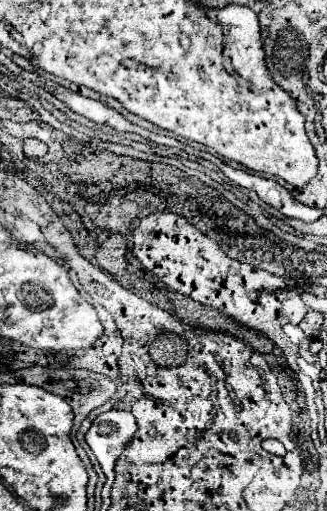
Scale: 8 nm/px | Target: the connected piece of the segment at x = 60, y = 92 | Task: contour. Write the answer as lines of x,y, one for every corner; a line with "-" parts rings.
54,86
52,94
62,100
66,106
70,106
70,110
74,110
76,114
82,114
86,116
88,120
96,122
96,124
106,124
106,126
112,126
120,132
148,132
132,122
128,122
126,118
122,118
116,110
108,108
106,104
102,102
96,102
96,100
90,100
90,98
84,98
80,94
74,94
62,86

